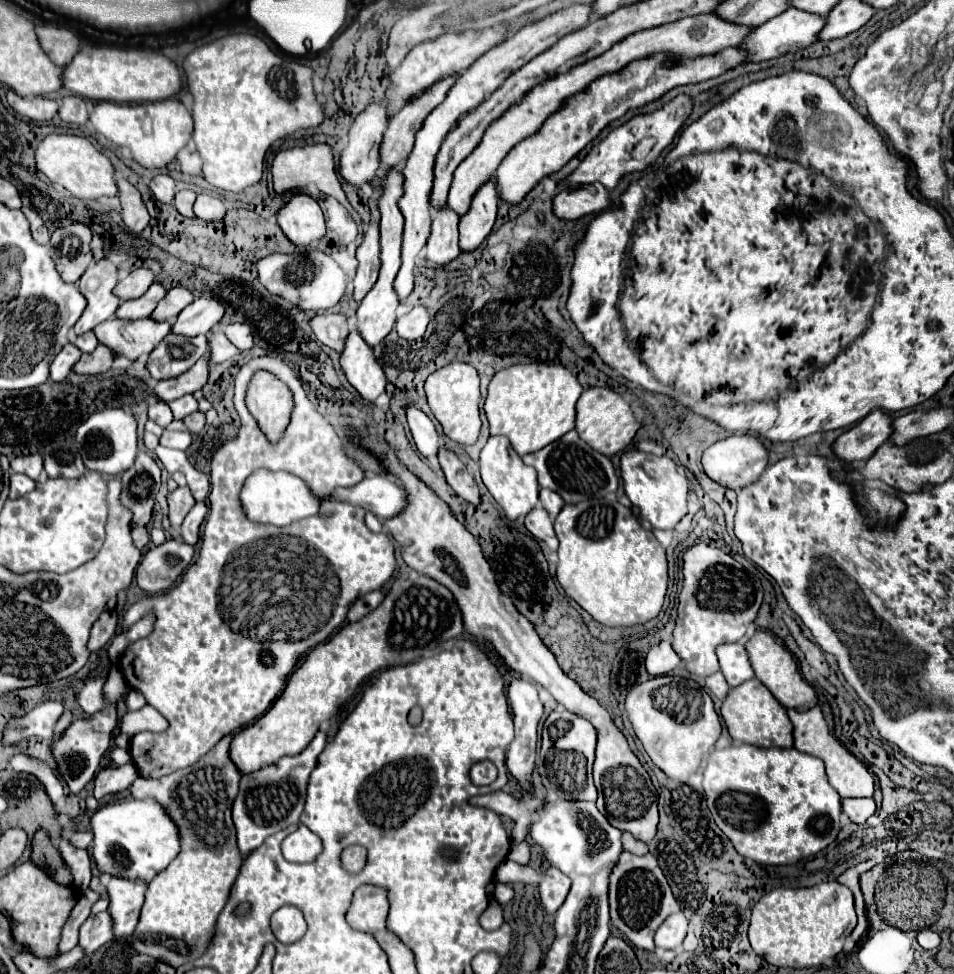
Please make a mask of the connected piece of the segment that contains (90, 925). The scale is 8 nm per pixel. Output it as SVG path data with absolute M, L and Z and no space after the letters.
M109 912L91 914L85 924L79 930L79 944L87 954L93 954L97 948L101 948L105 942L109 942L111 936L111 916Z

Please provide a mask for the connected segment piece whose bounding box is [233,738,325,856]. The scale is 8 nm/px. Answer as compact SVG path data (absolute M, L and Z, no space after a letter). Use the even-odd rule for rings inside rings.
M313 738L311 744L297 756L285 756L275 764L269 764L257 772L243 774L239 782L239 794L233 800L233 822L237 830L239 850L243 856L251 854L255 848L263 844L263 840L289 824L297 824L303 812L305 796L307 796L307 782L309 774L317 764L319 754L323 752L325 742Z

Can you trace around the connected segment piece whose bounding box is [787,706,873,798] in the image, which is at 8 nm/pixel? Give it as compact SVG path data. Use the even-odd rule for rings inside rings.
M819 706L807 710L807 712L797 712L797 710L787 710L795 730L795 748L799 752L817 756L825 762L825 770L829 776L829 784L839 792L841 798L867 798L873 796L873 776L871 772L865 768L865 764L861 764L831 732L829 726L825 724L825 716L821 712Z

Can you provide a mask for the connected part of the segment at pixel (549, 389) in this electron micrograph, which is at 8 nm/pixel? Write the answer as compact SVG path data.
M528 362L499 370L485 398L489 432L507 436L519 456L537 452L575 428L575 404L581 392L577 378L567 368L551 362Z

